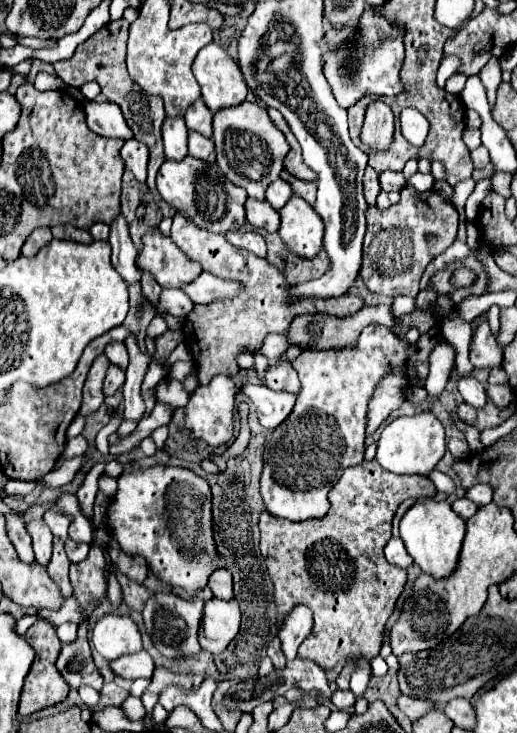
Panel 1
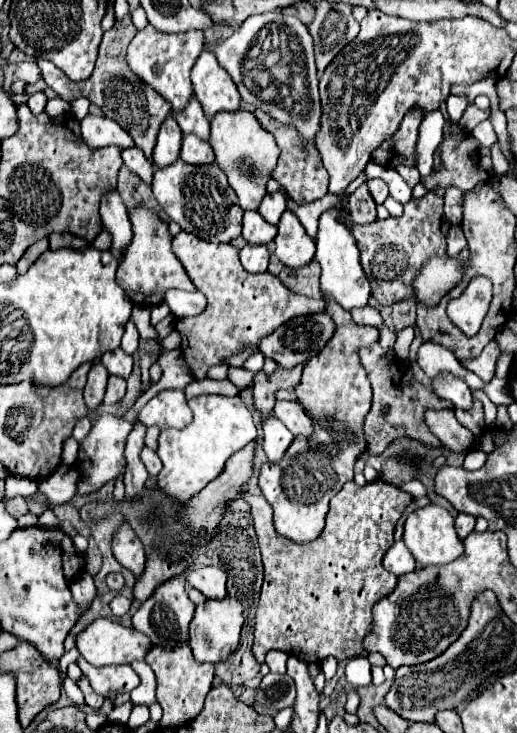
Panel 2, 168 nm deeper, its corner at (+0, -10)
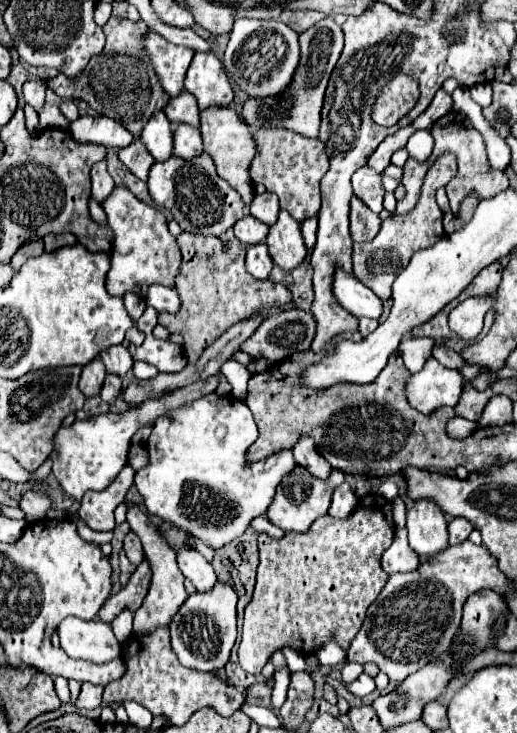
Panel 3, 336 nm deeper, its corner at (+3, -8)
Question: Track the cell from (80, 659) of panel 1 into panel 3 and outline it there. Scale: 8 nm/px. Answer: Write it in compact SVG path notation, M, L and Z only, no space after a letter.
M83 683L79 699L77 699L77 707L79 709L95 709L95 707L99 707L101 705L101 693L103 693L101 685Z

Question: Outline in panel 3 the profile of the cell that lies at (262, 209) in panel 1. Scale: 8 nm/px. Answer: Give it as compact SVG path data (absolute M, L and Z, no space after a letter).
M251 215L243 217L241 221L237 221L237 223L233 225L233 229L235 229L235 237L237 237L241 243L245 243L245 245L263 243L265 237L267 237L267 233L269 233L269 227L267 227L265 223L261 223L261 221L257 221L257 219L251 217Z

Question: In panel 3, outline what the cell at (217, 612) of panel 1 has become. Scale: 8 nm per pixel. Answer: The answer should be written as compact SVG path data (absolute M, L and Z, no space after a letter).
M217 581L217 585L211 591L205 593L193 593L187 597L187 601L181 605L181 609L175 613L169 629L171 629L171 645L179 661L197 671L215 673L217 669L225 667L231 649L237 639L237 593L231 585Z

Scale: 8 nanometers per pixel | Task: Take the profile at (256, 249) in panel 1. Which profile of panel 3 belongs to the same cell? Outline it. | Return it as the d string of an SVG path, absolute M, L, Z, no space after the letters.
M265 243L247 247L247 271L255 279L267 279L271 269L273 269L273 261L271 261L271 257L267 253L267 245Z

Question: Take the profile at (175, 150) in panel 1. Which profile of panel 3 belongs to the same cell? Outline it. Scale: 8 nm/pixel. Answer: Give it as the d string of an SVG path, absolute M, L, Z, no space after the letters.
M163 111L153 113L141 131L141 141L145 143L147 151L155 157L155 161L167 161L173 149L173 131L171 123Z

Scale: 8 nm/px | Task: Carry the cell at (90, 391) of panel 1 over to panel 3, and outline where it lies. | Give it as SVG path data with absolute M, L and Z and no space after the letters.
M93 359L91 363L87 363L83 367L83 373L81 373L81 381L79 381L79 389L85 397L93 397L93 395L99 395L101 391L101 385L103 385L103 379L105 379L105 365L101 359Z

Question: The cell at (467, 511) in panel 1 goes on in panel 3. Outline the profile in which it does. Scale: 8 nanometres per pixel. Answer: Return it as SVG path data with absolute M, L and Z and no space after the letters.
M457 517L457 519L453 519L449 523L447 531L449 531L449 545L457 545L457 543L461 543L461 541L465 541L469 537L469 533L473 531L473 527L471 527L469 521Z

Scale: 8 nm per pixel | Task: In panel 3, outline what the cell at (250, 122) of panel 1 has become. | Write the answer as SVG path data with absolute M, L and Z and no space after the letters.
M209 107L201 111L201 137L203 137L203 149L215 161L217 175L221 175L241 195L243 203L249 205L255 197L253 185L249 179L249 165L253 161L253 153L257 153L251 129L241 121L241 117L233 109Z

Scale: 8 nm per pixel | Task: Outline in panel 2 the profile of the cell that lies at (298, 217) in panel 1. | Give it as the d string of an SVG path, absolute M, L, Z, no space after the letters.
M284 211L280 217L274 247L276 257L294 269L308 265L316 253L316 241L306 233L300 219L292 211Z

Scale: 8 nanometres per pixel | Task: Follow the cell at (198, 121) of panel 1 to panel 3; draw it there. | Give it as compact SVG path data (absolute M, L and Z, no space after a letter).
M181 91L177 97L171 97L165 105L163 113L171 123L187 123L191 127L199 127L199 109L197 101L189 91Z

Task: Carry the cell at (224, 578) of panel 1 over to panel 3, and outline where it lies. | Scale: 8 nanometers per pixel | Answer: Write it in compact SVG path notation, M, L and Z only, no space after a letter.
M185 549L177 551L177 563L183 575L195 585L197 591L207 591L217 583L213 565L197 551L185 551Z

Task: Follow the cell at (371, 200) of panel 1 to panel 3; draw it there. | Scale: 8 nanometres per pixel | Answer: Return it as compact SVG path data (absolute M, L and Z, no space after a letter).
M351 199L351 239L353 243L363 243L373 239L381 229L381 219L375 215L361 199Z

